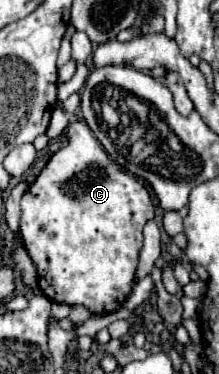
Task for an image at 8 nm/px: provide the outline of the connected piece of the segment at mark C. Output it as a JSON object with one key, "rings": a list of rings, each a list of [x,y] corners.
{"rings":[[[71,123],[63,135],[67,137],[67,145],[49,159],[21,199],[19,233],[37,267],[39,287],[47,299],[67,305],[85,305],[91,313],[103,315],[121,307],[131,293],[139,251],[143,247],[143,225],[153,219],[153,201],[143,181],[121,169],[107,155],[87,123]]]}

